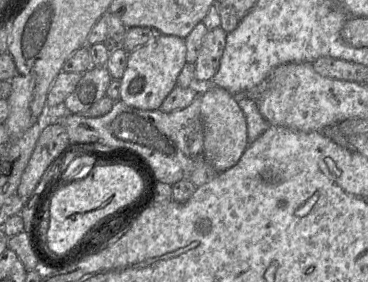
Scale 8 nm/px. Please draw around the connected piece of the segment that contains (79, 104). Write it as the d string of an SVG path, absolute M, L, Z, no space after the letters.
M92 66L82 74L75 90L64 100L62 109L72 114L81 114L87 111L106 95L110 82L111 76L106 66Z

